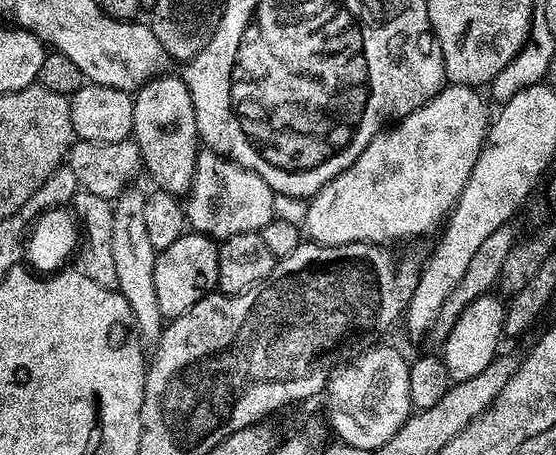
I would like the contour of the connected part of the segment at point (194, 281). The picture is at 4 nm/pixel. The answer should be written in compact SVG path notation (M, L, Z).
M187 233L181 235L168 249L157 252L154 256L154 272L152 282L156 285L156 302L160 305L160 313L167 320L172 320L177 315L182 315L196 301L200 301L204 296L211 294L218 285L218 243L211 239L209 235L199 235L197 233Z

